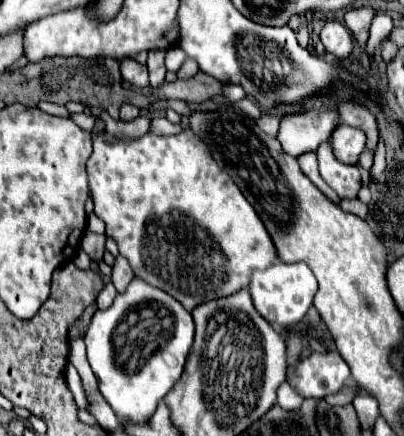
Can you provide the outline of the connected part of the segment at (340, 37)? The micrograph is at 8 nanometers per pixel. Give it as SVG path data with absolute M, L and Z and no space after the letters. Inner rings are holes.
M327 21L321 29L321 43L327 53L333 53L337 59L345 59L353 53L355 41L351 31L337 21Z

